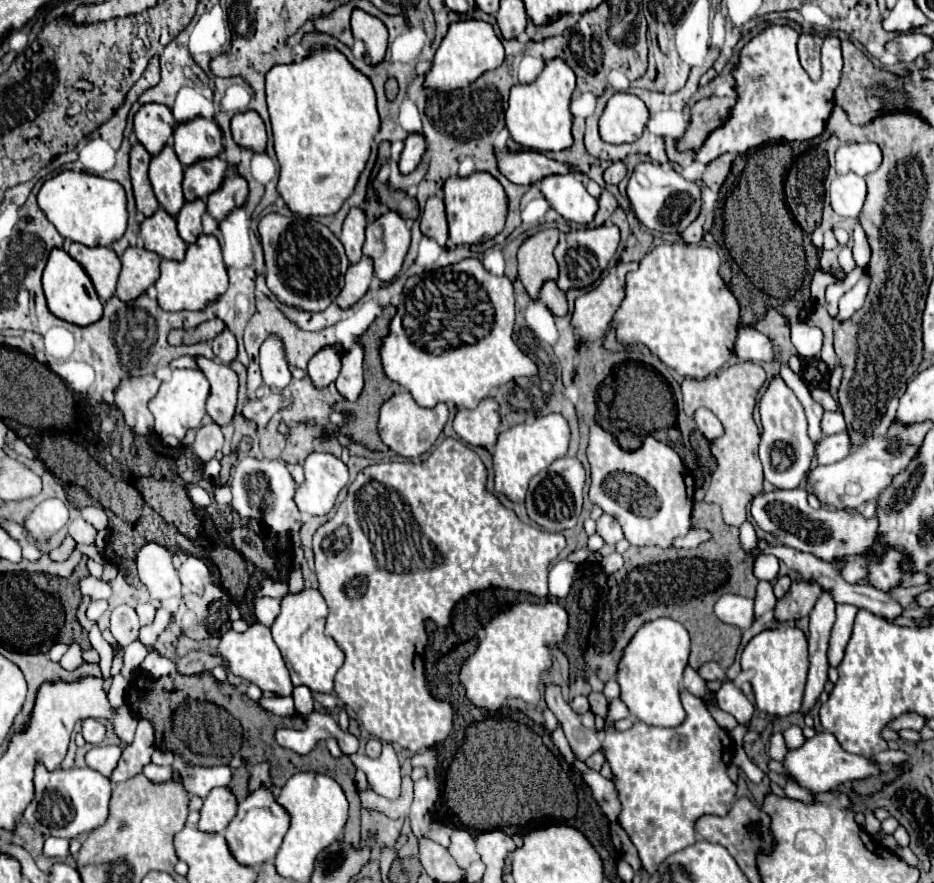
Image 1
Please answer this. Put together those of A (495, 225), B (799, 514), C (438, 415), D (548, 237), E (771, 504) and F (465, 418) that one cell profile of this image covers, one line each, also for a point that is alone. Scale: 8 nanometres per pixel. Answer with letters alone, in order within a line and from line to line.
A
B E
C
D
F

